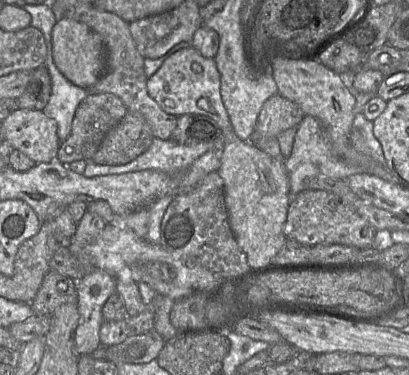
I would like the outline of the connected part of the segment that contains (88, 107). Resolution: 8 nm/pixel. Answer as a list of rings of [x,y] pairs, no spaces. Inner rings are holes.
[[[89,91],[85,99],[78,105],[72,121],[69,136],[60,143],[57,157],[60,162],[69,165],[78,160],[90,161],[98,150],[102,140],[128,112],[122,100],[111,93]]]

